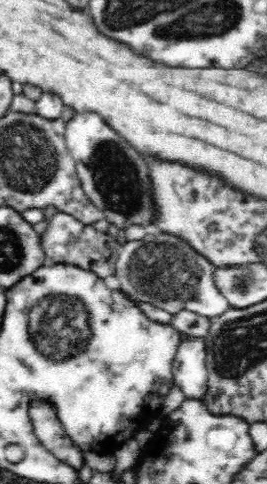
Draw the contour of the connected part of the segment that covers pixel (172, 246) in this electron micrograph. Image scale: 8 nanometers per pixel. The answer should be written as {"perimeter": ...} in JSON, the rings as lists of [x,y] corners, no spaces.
{"perimeter":[[[151,231],[142,240],[127,241],[121,247],[115,276],[130,298],[149,303],[172,315],[188,310],[214,319],[231,308],[230,302],[216,287],[213,278],[215,271],[216,267],[192,249],[186,240]]]}

